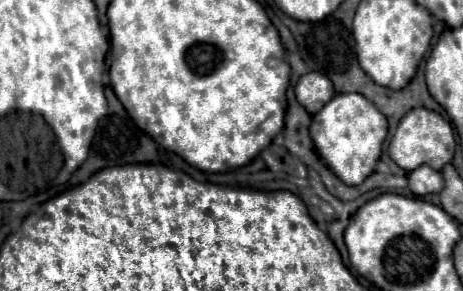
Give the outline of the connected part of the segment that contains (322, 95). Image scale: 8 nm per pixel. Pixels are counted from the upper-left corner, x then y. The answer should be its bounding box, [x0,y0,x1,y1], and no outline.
[295,72,335,114]

